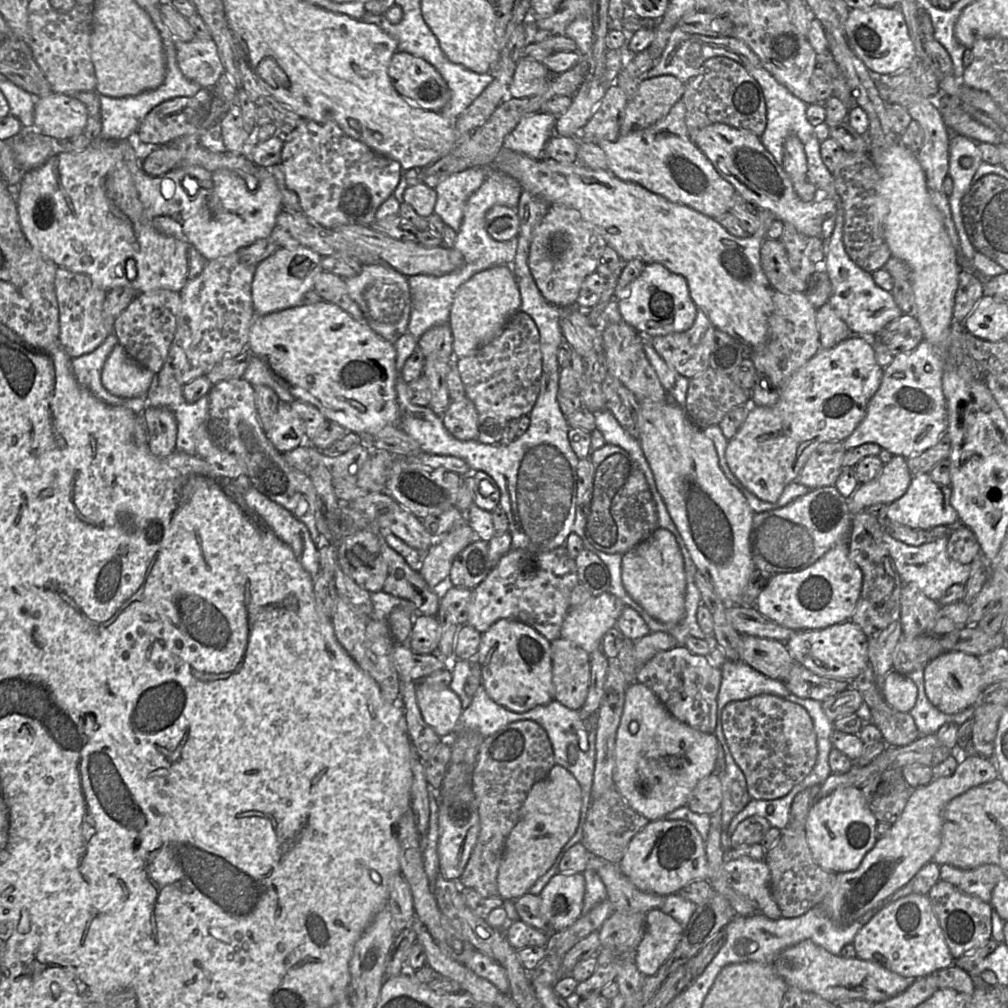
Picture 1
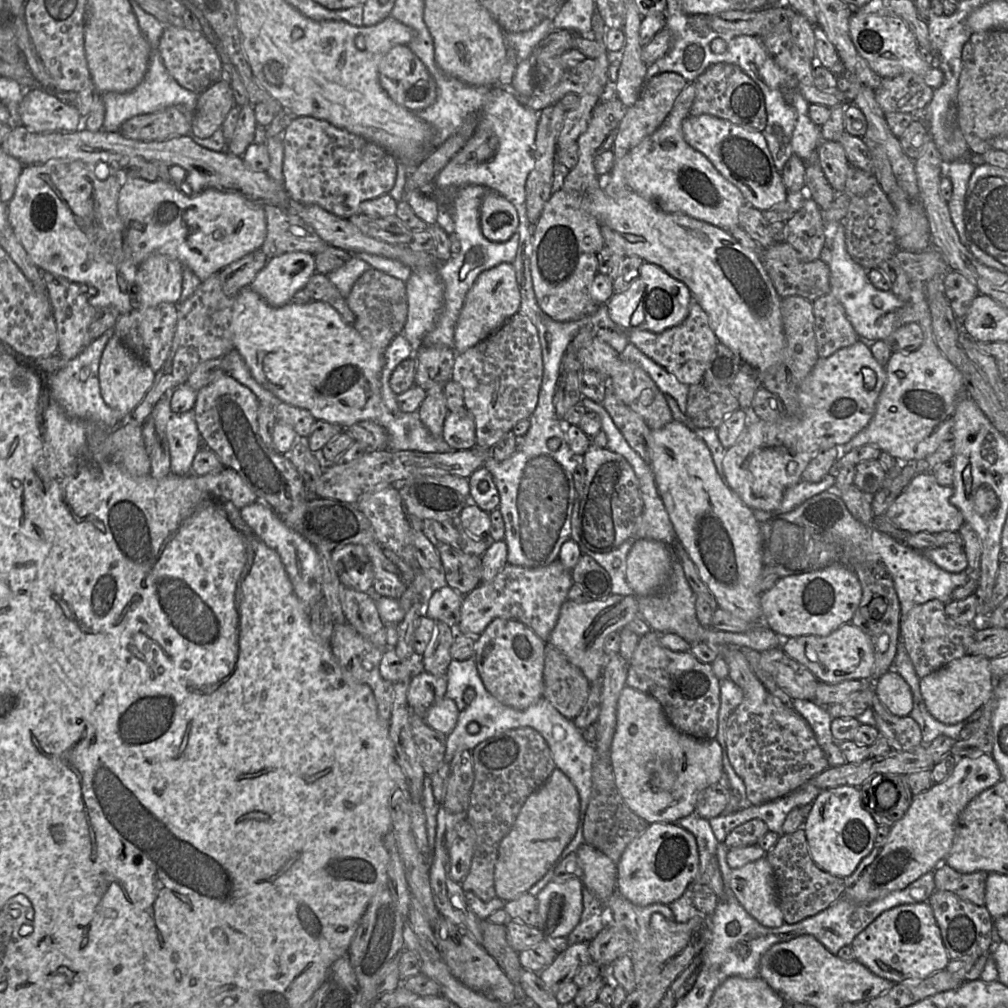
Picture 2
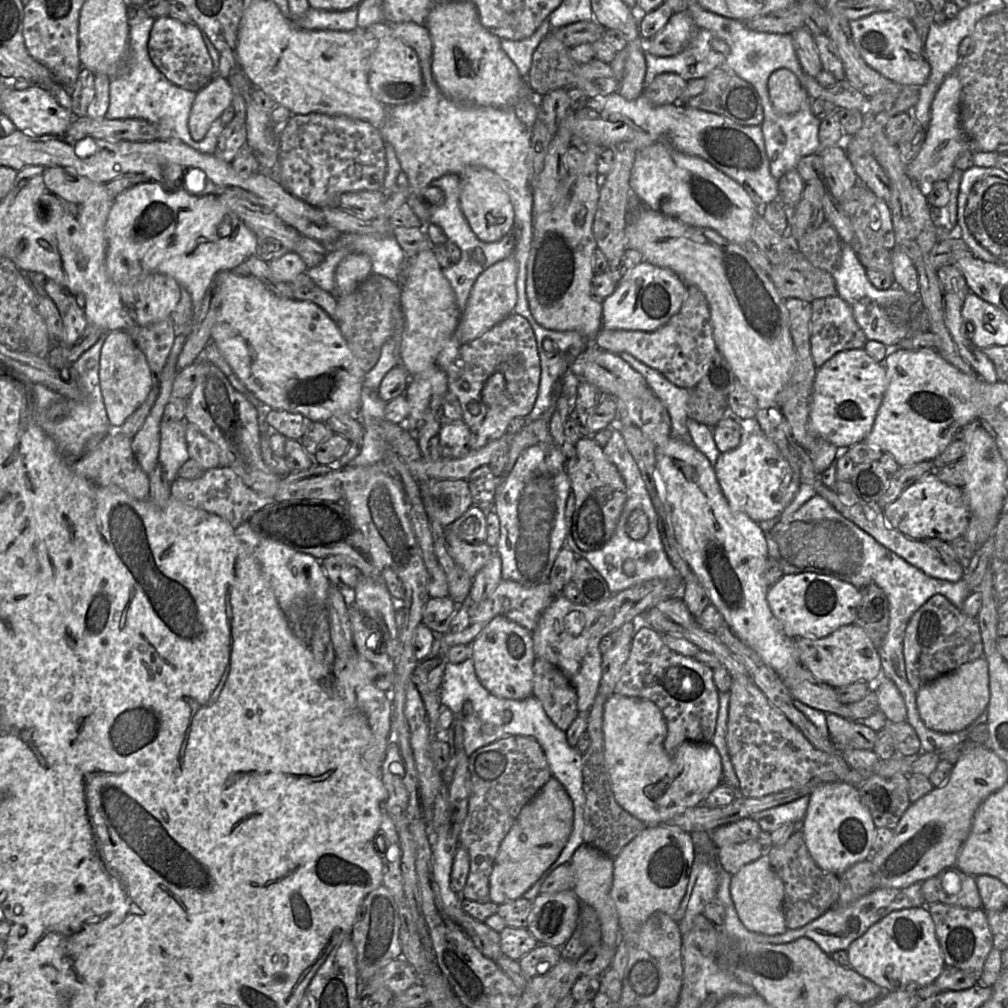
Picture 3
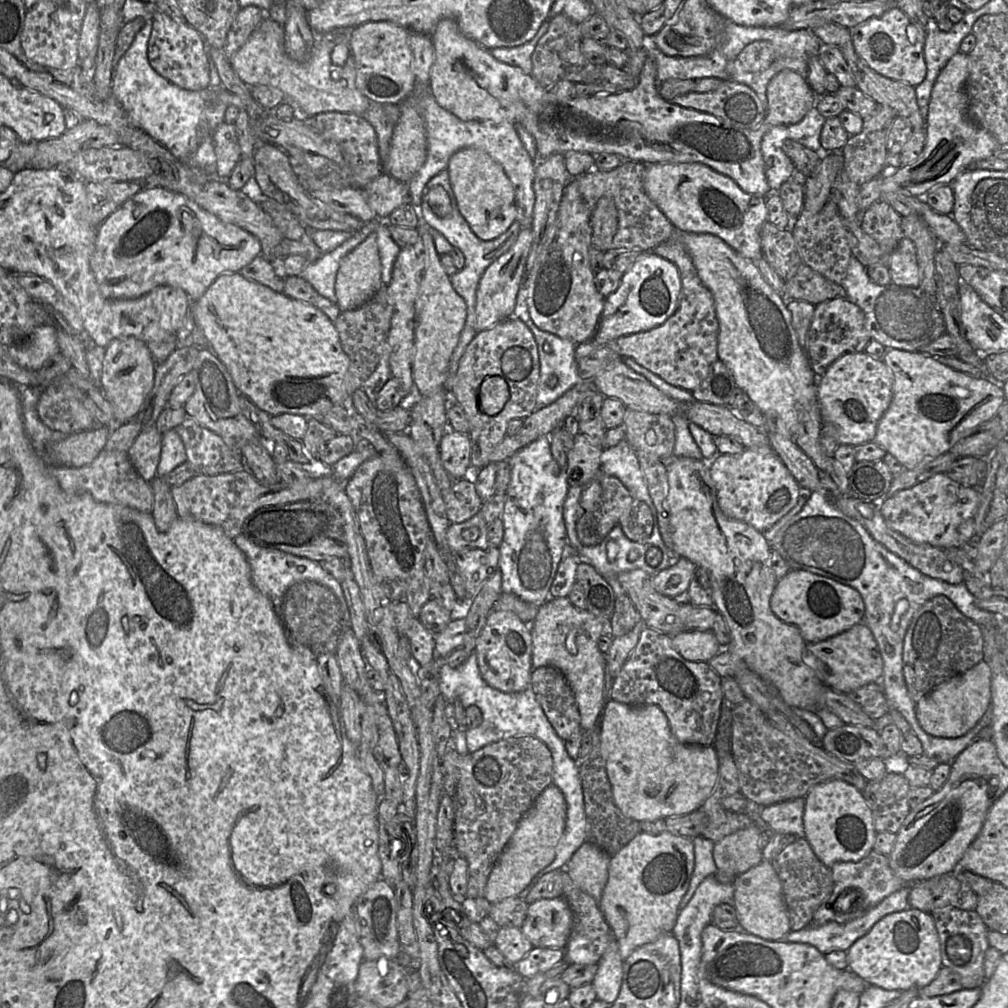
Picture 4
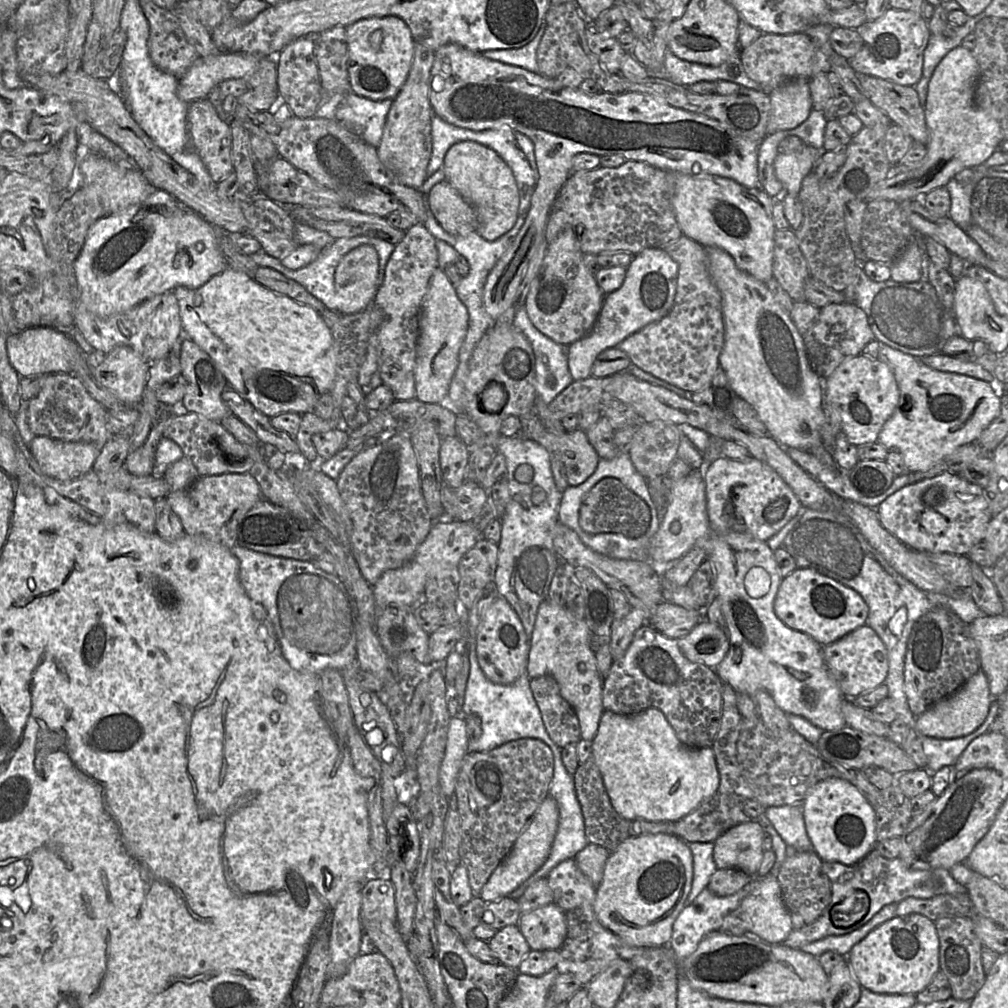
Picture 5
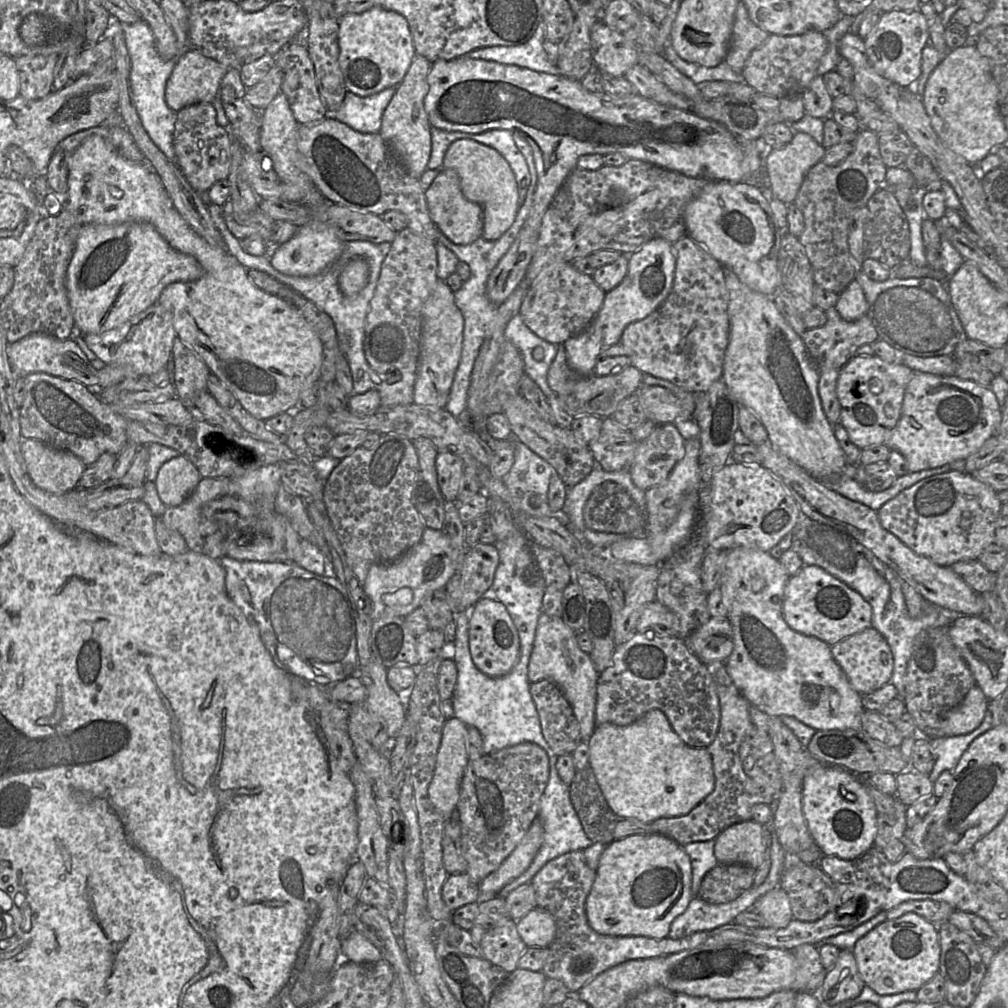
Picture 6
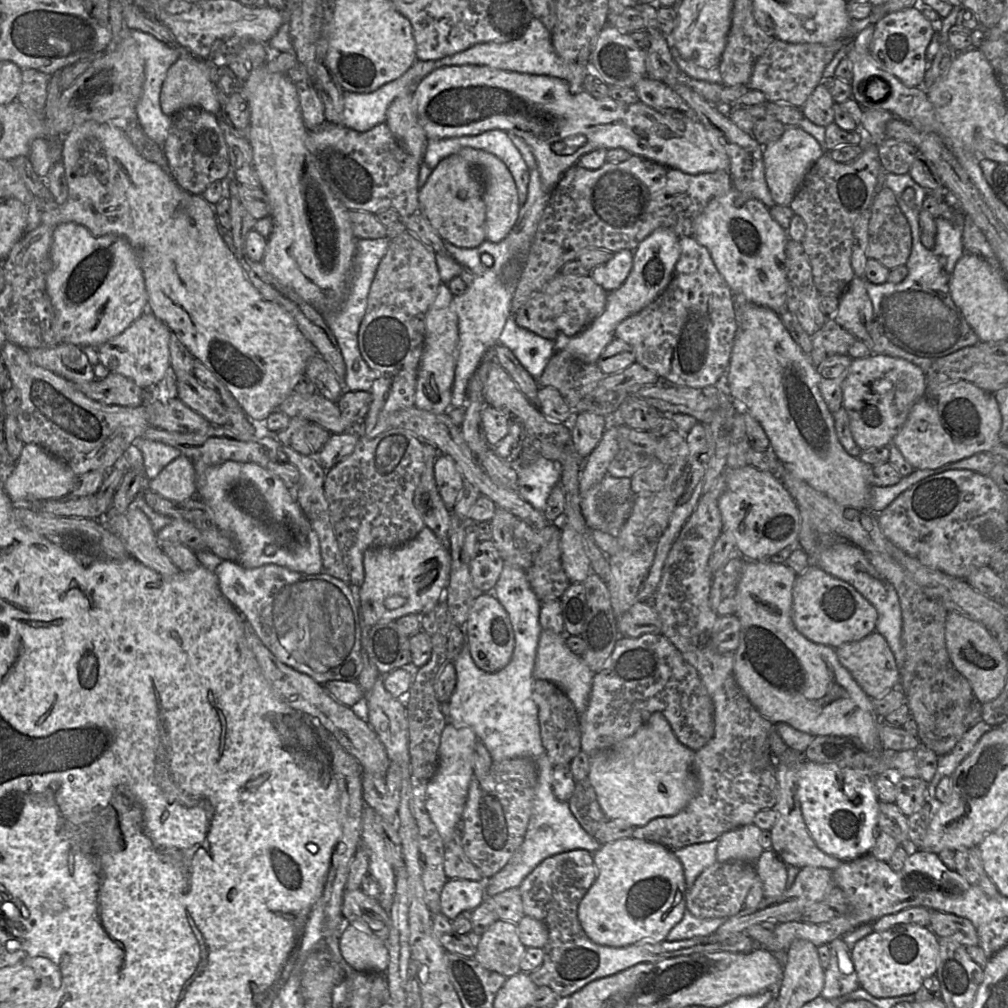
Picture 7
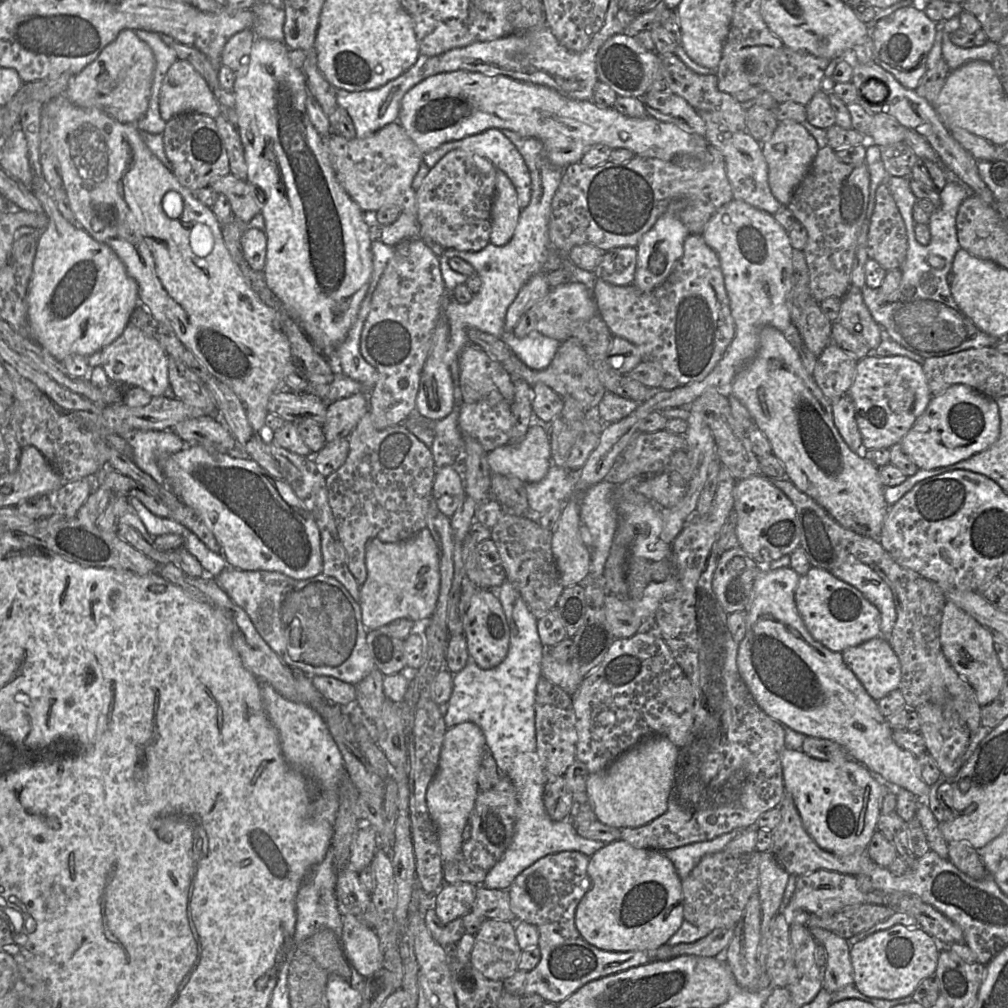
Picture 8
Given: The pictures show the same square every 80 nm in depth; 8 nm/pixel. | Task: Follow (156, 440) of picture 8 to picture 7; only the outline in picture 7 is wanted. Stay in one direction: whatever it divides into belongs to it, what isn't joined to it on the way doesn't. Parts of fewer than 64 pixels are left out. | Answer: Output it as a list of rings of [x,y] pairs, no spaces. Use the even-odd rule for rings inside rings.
[[[142,436],[133,443],[142,453],[144,473],[148,480],[154,479],[166,465],[182,454],[178,448]]]

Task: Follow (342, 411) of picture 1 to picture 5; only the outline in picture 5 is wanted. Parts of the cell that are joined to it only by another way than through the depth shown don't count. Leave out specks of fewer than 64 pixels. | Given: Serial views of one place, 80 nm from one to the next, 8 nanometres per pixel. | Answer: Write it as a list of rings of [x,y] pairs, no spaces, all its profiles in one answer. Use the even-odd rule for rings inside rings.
[[[228,267],[199,288],[175,287],[182,330],[217,364],[227,381],[258,411],[272,418],[282,413],[313,411],[318,399],[334,384],[335,355],[332,334],[320,313],[290,297],[260,285],[246,273]]]

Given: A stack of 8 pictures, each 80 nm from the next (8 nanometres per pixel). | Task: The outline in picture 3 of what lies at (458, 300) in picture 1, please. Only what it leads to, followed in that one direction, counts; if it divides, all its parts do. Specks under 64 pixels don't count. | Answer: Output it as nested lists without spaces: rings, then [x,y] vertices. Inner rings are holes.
[[[514,255],[483,271],[474,283],[463,315],[460,315],[460,343],[467,344],[482,336],[511,315],[517,303],[518,265]]]

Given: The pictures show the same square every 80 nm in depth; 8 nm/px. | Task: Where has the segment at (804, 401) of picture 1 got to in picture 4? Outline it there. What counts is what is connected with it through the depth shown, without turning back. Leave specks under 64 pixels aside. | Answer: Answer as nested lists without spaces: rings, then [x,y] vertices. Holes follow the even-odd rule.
[[[864,351],[857,353],[847,353],[841,355],[838,359],[836,359],[830,366],[827,368],[826,372],[818,377],[817,381],[817,398],[821,408],[822,414],[822,425],[824,421],[830,422],[834,424],[838,431],[838,443],[839,444],[849,444],[849,445],[858,445],[866,442],[870,442],[874,439],[877,425],[887,408],[889,407],[892,396],[893,396],[893,373],[891,369],[884,363],[882,359],[876,359],[873,356],[867,354]],[[771,445],[744,449],[739,454],[721,454],[709,467],[721,511],[734,520],[745,522],[764,532],[796,504],[801,488]]]

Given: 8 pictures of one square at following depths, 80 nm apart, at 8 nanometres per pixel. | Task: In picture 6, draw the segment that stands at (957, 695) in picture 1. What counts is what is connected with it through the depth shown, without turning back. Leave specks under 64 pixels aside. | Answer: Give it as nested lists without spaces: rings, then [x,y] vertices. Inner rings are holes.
[[[974,684],[962,702],[944,716],[943,736],[968,734],[976,729],[984,718],[988,702],[980,687]]]

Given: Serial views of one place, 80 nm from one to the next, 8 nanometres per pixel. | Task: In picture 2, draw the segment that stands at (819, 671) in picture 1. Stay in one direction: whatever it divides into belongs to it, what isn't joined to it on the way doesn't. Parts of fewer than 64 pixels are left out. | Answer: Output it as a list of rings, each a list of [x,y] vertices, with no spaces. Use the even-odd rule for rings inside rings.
[[[852,622],[845,623],[827,636],[802,635],[782,639],[784,652],[828,684],[873,676],[874,650],[866,634]]]

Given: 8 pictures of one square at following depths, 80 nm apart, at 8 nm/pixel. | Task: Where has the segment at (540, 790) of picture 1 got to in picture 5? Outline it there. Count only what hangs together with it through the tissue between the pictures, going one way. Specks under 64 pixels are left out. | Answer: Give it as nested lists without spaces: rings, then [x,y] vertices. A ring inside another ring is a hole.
[[[548,795],[543,800],[526,828],[517,838],[508,855],[492,872],[491,876],[483,886],[479,897],[485,902],[491,902],[503,897],[508,897],[508,895],[521,883],[535,873],[545,863],[550,854],[558,829],[558,823],[558,804],[554,798]]]

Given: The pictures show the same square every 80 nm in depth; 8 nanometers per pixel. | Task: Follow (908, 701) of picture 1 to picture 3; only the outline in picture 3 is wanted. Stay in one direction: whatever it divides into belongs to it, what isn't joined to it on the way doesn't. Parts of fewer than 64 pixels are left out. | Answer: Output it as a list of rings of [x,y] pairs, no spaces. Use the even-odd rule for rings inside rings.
[[[880,677],[874,683],[878,697],[878,708],[885,717],[894,723],[906,721],[907,709],[895,683],[885,677]]]

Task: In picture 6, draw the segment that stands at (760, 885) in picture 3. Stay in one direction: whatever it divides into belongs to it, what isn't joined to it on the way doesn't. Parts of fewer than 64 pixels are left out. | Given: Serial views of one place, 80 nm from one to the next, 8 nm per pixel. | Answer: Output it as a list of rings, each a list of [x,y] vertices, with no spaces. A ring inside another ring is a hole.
[[[779,886],[761,896],[751,912],[762,917],[766,928],[784,928],[794,919],[789,898]]]

